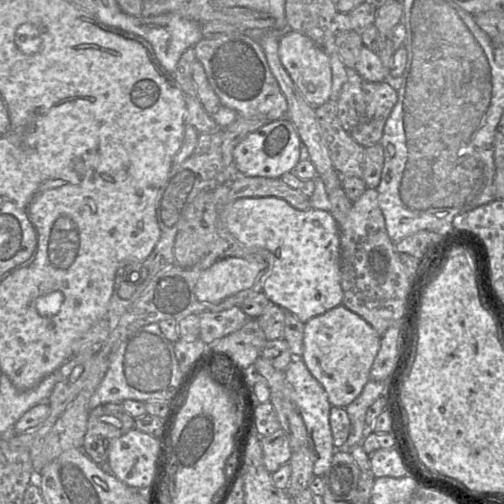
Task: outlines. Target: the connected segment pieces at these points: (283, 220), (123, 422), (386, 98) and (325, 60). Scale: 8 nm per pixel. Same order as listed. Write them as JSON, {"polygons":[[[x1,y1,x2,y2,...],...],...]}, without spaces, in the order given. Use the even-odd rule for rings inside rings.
{"polygons":[[[273,196,240,198,221,212,221,221,236,240,262,247,274,259,262,293,274,304,306,323,342,305,340,228,329,211,298,210]],[[106,403,90,409,81,450,96,464,106,462,110,441,134,429,134,424,135,418,124,410,121,403]],[[350,72,348,80,342,86,338,97,338,118,344,130,361,146,379,144,385,123,398,101,398,92,388,81,369,82,357,72]],[[286,30,280,36,278,47,282,65,307,103,316,109,329,101,332,88,332,71,328,54,309,37,291,30]]]}

